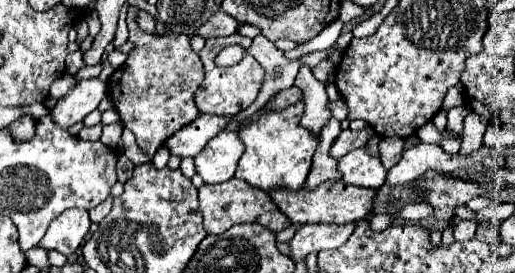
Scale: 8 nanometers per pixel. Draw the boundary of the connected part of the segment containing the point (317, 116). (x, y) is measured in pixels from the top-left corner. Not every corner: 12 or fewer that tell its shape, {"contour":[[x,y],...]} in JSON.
{"contour":[[308,66],[294,86],[304,104],[300,124],[314,136],[330,122],[326,86]]}

